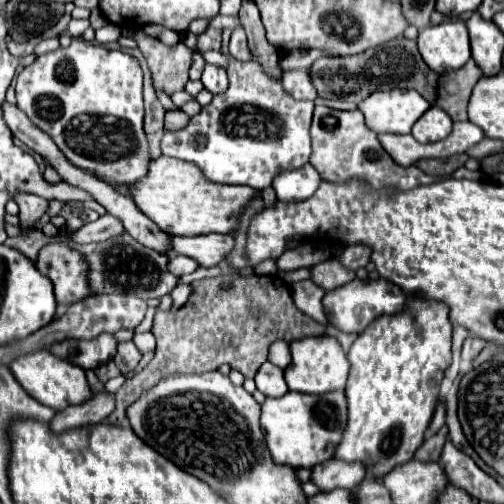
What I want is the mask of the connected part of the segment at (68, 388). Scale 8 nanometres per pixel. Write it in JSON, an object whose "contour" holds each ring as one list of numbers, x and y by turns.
{"contour":[[48,349,32,351,28,355,20,355,20,357,12,359,10,371,20,381,20,385,24,387,24,391,28,395,36,397,36,401,40,401,42,405,48,405,52,409,64,409,68,405,82,403,88,397,92,397,92,391,88,389,88,383,86,383,84,369,80,369,80,367,60,359,60,357,56,357]]}

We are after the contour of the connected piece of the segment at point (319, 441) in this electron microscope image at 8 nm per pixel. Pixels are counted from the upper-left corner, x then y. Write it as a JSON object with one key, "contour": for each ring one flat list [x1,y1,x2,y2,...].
{"contour":[[288,391,280,399,266,399,262,403,260,425,266,433,266,445,272,459,278,465,290,465,294,469,328,461,340,443,346,427,346,397,344,391,332,391,324,395,304,395]]}

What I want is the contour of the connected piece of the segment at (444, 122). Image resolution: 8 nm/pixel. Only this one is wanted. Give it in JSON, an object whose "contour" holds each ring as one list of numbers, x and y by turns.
{"contour":[[430,107,412,127,412,135,418,143,432,143,442,141,452,133,454,121,450,115,440,107]]}

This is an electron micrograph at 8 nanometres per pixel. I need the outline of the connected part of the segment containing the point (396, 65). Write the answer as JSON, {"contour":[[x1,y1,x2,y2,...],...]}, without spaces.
{"contour":[[402,35,384,45,378,45,376,49,366,49,364,53,358,53,352,57,316,59,314,65,310,67,310,73,320,97,340,99,350,103,360,103,372,91,376,91,376,87,378,89,392,89,392,87,414,89,428,103,434,103,438,97,438,81,440,81,440,75,436,75,420,57,416,41,406,39]]}

